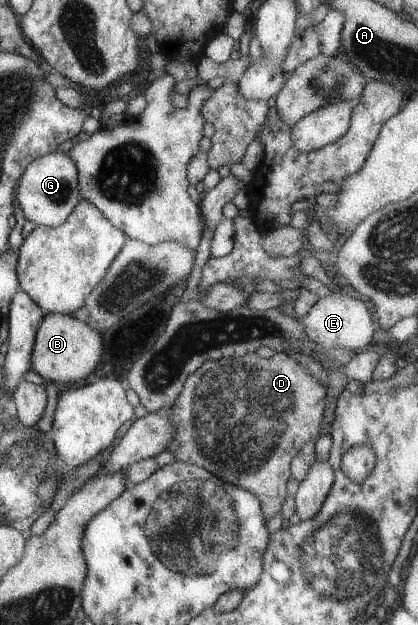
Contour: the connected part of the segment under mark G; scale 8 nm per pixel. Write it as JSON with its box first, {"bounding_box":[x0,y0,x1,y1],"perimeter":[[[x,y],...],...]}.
{"bounding_box":[18,151,82,227],"perimeter":[[[54,151],[34,159],[18,185],[18,201],[24,217],[37,226],[58,227],[66,222],[82,200],[78,191],[78,169],[66,153]]]}

